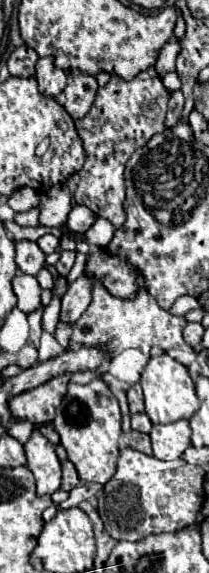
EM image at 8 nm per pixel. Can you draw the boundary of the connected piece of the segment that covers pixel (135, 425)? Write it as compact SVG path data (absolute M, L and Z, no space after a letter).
M145 412L131 416L131 428L133 428L133 430L139 430L139 432L149 434L152 426L153 424Z

